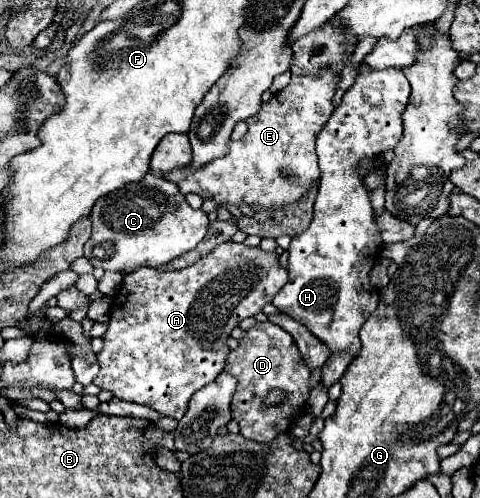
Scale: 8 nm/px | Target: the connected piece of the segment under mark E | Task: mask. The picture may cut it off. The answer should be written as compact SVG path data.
M327 67L319 69L317 75L291 75L291 83L275 93L267 103L263 103L261 111L255 117L247 119L249 131L241 141L231 141L229 155L207 163L203 169L199 169L199 173L187 173L187 167L179 167L171 173L165 173L163 177L169 177L169 181L177 183L183 195L197 193L201 199L213 199L219 205L227 203L235 207L249 205L259 209L279 209L283 205L299 201L313 185L319 183L319 159L315 155L315 139L335 109L333 95L337 79L339 73L333 73Z

